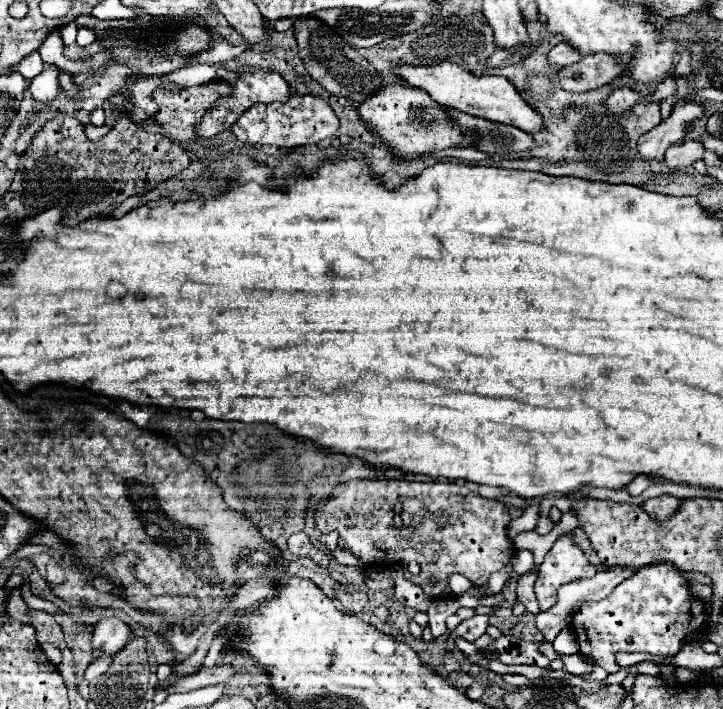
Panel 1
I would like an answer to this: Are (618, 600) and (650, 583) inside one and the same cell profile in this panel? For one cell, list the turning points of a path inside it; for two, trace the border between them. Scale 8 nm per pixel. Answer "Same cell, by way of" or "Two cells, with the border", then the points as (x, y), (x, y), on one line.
Same cell, by way of (620, 591)

